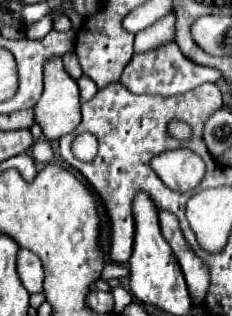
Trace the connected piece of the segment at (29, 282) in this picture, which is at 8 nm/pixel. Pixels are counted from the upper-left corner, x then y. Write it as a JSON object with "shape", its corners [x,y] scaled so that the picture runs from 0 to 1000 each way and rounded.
{"shape":[[[91,788],[73,801],[73,864],[82,864],[82,883],[91,883],[99,908],[125,927],[177,921],[177,902],[185,902],[185,839],[177,839],[168,813],[151,801],[134,801],[125,788]]]}

